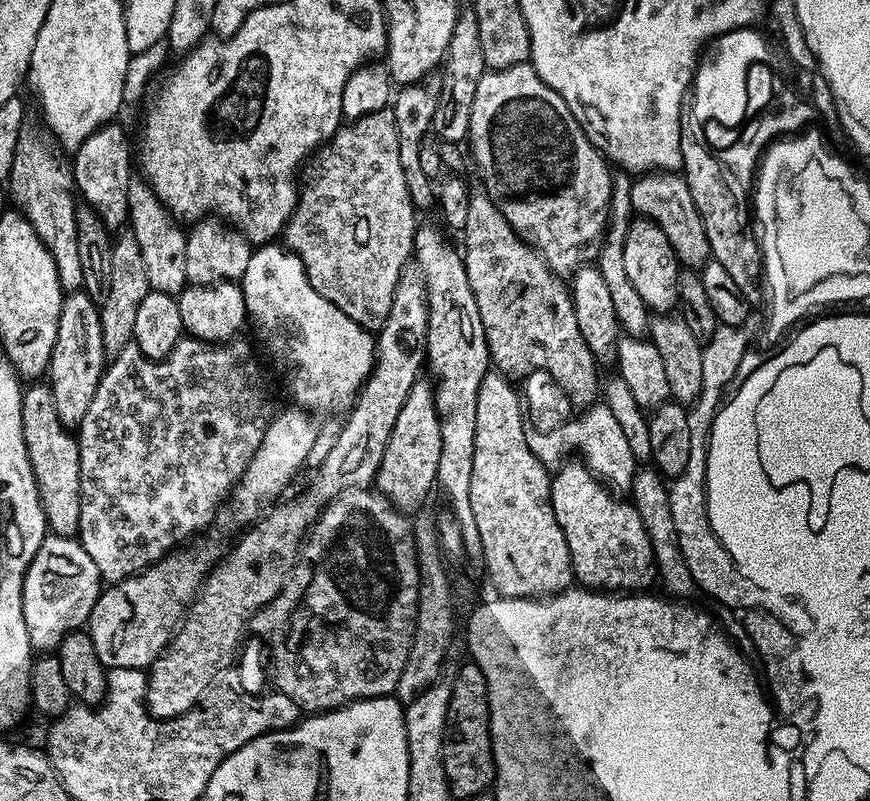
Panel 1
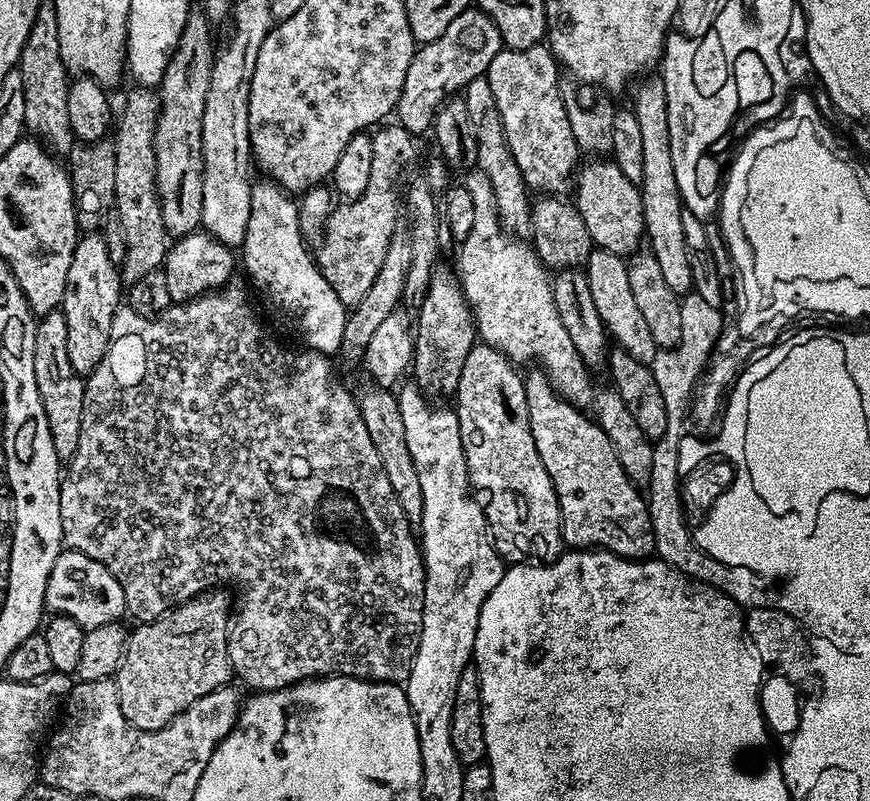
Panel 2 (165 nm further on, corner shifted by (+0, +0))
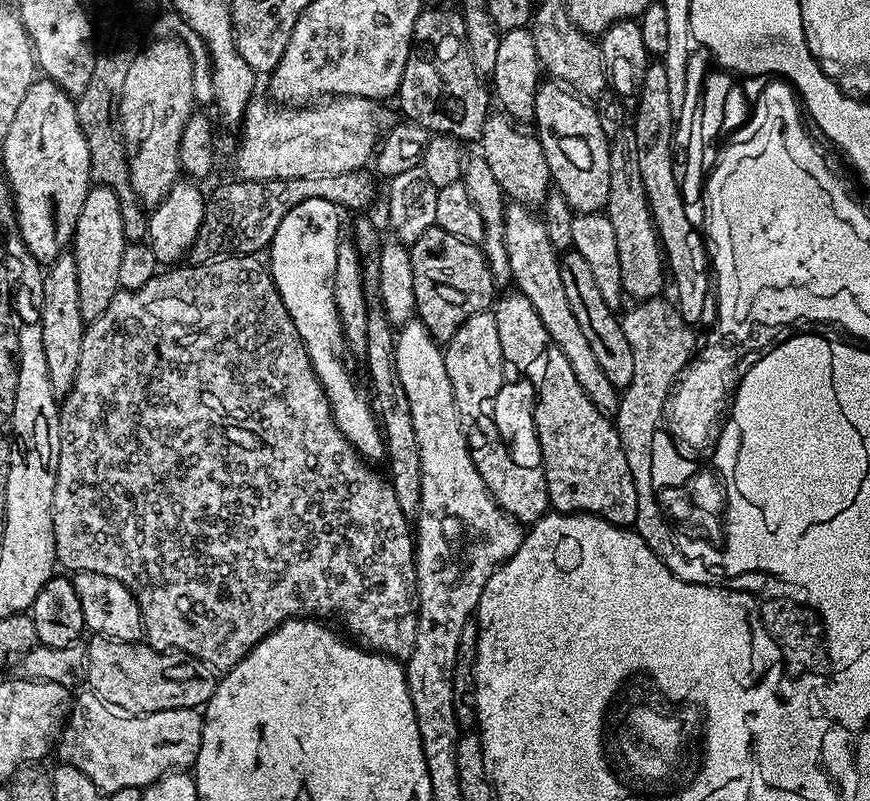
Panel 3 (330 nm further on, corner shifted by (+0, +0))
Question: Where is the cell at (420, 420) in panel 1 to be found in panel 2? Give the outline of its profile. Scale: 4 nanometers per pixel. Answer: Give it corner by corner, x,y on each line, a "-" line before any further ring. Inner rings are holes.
451,267
432,269
428,289
414,316
413,358
410,372
414,383
425,396
455,397
458,378
462,374
462,365
466,354
477,343
476,322
472,318
472,309
460,288
457,273

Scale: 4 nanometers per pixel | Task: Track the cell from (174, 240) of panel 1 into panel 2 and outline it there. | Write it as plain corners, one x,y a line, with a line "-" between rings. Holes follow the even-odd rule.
203,10
189,11
180,45
172,53
172,60
158,85
160,113
154,130
156,193
160,199
162,222
172,238
185,236
201,227
204,174
202,114
206,110
206,90
210,90
214,59
212,28
213,21

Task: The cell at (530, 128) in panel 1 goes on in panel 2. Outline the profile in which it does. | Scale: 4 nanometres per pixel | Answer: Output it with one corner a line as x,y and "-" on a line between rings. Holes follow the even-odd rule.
543,43
530,46
526,50
504,48
496,55
494,62
490,62
486,75
490,82
490,90
494,93
494,102
498,102
498,114
506,130
510,154
514,154
514,162
518,162
518,170
525,184
536,194
564,194
567,188
569,191
570,181
578,168
578,149
574,142
574,134
570,134
570,118
566,118
566,106
560,93
559,80
562,72
552,49

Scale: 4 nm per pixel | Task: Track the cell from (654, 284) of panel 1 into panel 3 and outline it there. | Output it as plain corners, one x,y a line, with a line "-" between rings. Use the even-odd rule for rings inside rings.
544,82
536,90
532,120
555,191
564,195
573,213
604,212
610,198
610,137
598,126
595,107
559,82

